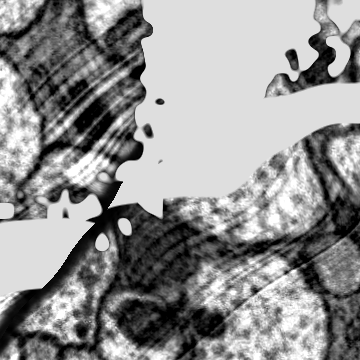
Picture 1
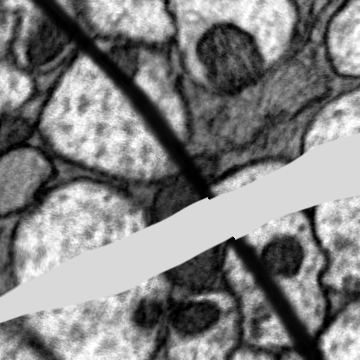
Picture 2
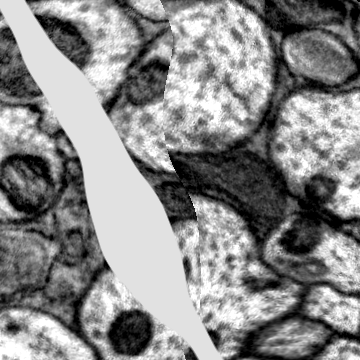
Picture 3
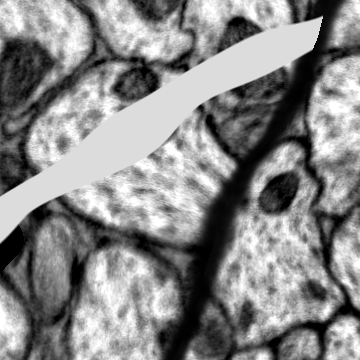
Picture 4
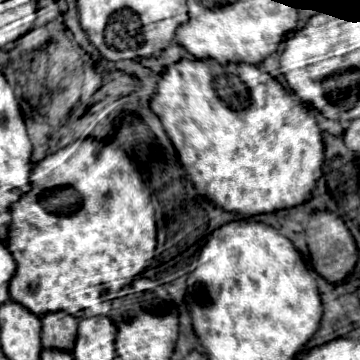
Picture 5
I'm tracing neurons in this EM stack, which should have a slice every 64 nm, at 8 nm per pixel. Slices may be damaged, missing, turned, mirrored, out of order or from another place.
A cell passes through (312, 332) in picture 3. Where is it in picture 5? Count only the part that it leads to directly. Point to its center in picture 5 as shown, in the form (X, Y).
(60, 331)

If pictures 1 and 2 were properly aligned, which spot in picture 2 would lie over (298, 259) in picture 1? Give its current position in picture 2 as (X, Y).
(55, 180)

